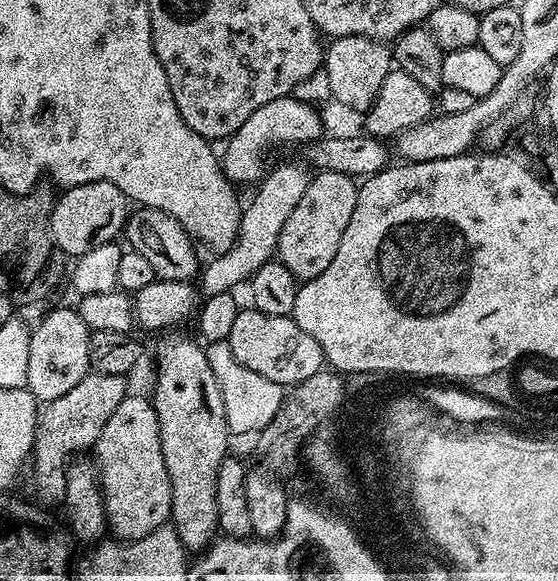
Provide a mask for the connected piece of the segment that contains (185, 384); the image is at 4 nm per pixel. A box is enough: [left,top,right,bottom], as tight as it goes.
[150,332,230,552]

